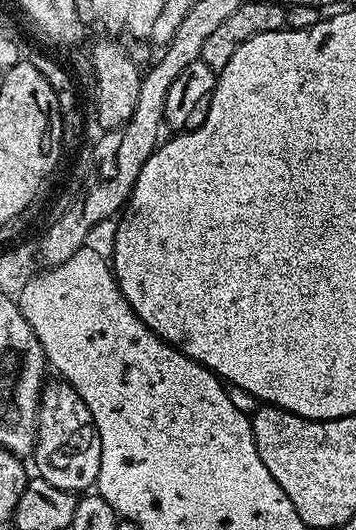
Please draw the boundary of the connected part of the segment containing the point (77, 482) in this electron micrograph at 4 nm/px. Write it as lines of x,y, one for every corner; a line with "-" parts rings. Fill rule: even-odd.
65,381
47,382
42,389
42,400
38,406
38,440
34,442
32,462
38,466
37,478
46,482
47,488
58,493
86,493
97,484
100,473
100,437
88,405
76,393
76,389

